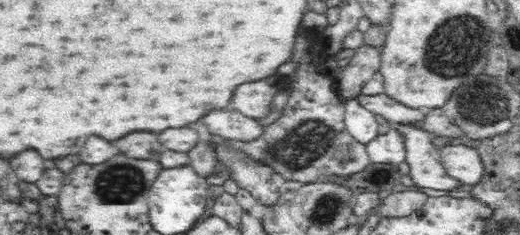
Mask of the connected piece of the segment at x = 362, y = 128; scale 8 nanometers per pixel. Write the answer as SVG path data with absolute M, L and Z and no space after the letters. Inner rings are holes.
M358 96L344 99L344 127L360 143L368 143L378 135L376 114L360 104Z

